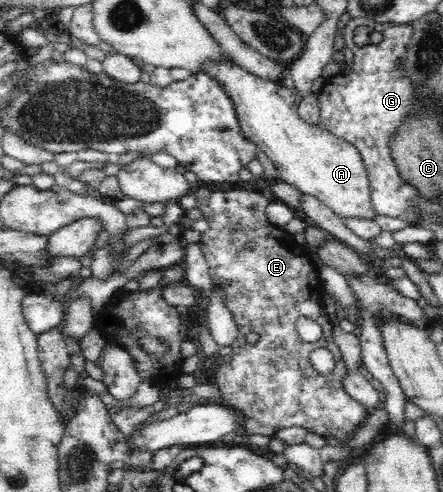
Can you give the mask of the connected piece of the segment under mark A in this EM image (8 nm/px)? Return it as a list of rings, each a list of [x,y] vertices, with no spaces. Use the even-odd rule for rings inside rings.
[[[207,62],[203,73],[223,84],[227,95],[235,105],[239,126],[243,135],[249,137],[273,162],[278,180],[299,189],[302,194],[315,196],[340,218],[373,220],[377,211],[371,203],[371,188],[362,156],[346,140],[323,131],[318,124],[306,124],[300,120],[297,110],[292,109],[277,90],[281,84],[259,78],[247,72],[235,62]]]

